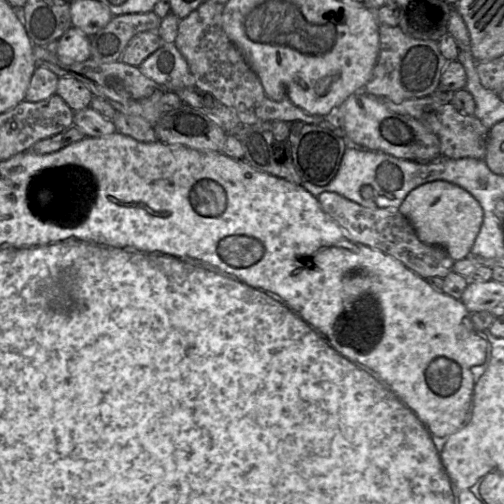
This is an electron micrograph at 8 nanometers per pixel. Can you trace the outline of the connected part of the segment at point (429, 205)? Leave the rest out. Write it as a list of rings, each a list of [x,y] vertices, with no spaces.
[[[444,180],[416,187],[398,210],[410,221],[421,242],[442,247],[454,261],[469,257],[483,222],[483,209],[479,202],[465,189]]]

